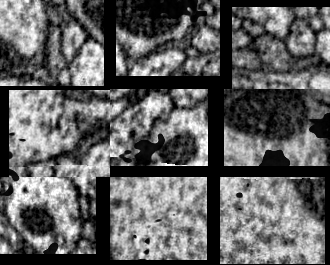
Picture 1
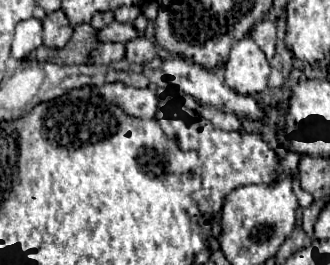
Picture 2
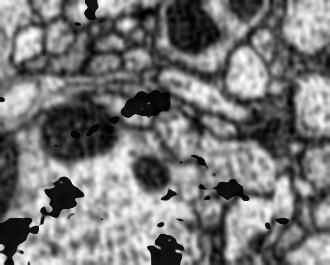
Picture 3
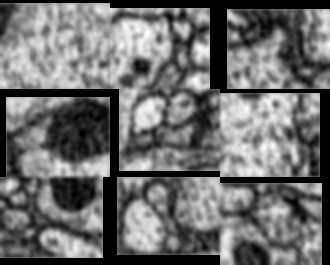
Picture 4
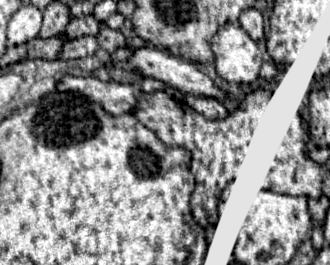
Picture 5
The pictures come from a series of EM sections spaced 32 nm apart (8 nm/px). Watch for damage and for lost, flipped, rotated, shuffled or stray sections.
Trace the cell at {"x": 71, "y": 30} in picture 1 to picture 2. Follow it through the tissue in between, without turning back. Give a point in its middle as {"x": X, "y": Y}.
{"x": 264, "y": 34}

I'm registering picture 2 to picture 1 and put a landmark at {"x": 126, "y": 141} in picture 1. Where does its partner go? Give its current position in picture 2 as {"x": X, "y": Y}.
{"x": 205, "y": 152}

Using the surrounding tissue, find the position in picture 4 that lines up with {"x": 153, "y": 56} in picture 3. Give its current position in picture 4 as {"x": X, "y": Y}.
{"x": 36, "y": 216}

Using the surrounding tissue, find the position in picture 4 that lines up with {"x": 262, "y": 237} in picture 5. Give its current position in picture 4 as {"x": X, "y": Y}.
{"x": 128, "y": 62}

